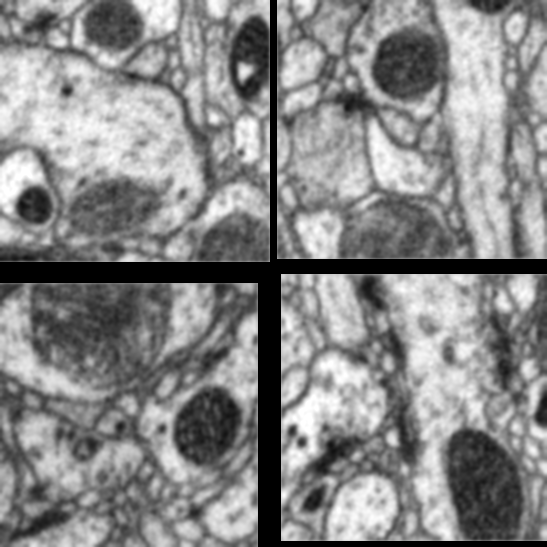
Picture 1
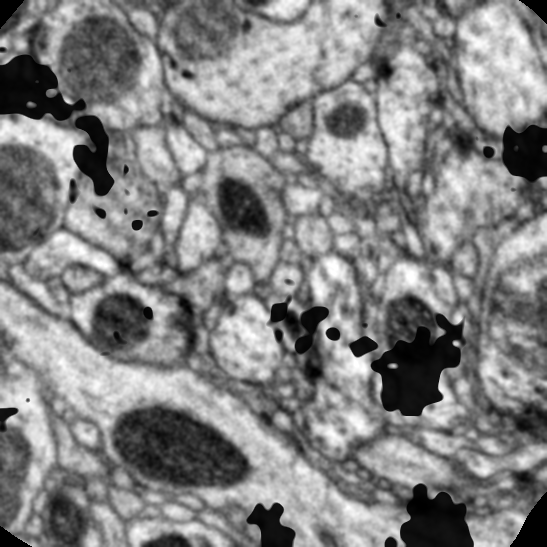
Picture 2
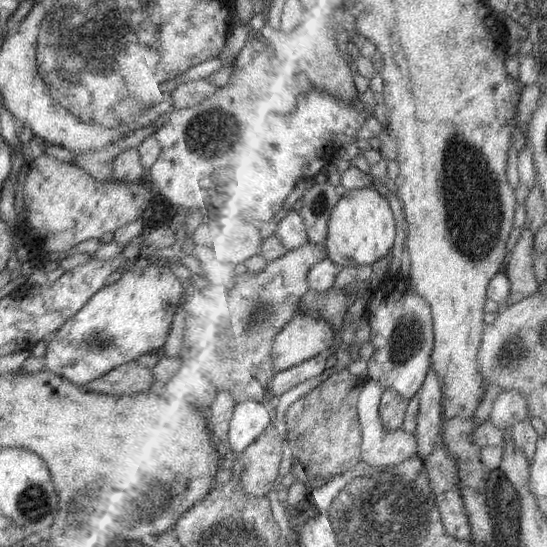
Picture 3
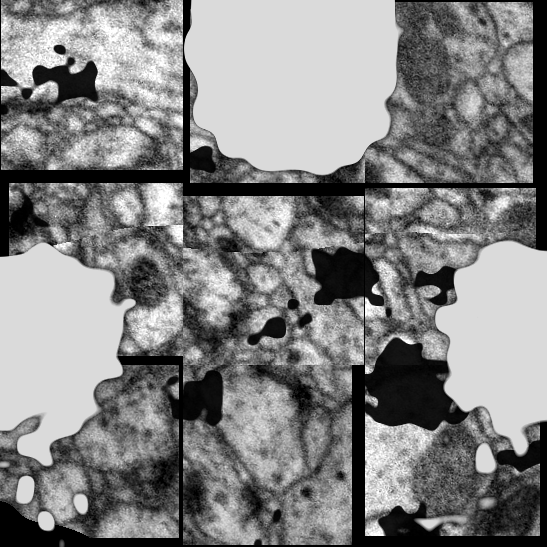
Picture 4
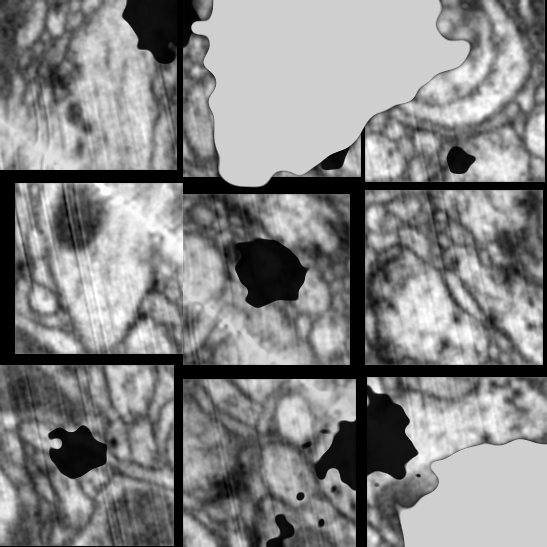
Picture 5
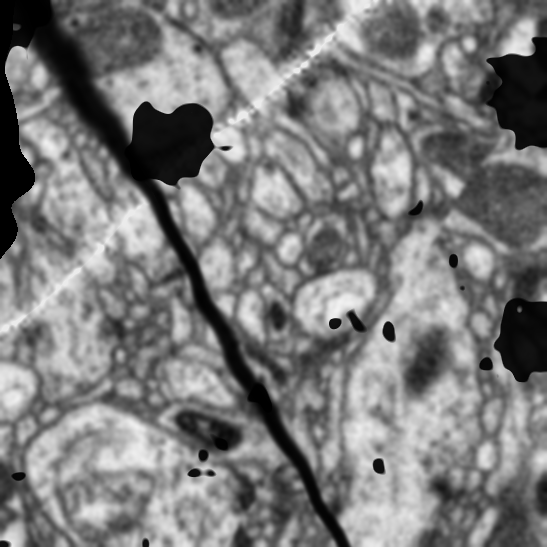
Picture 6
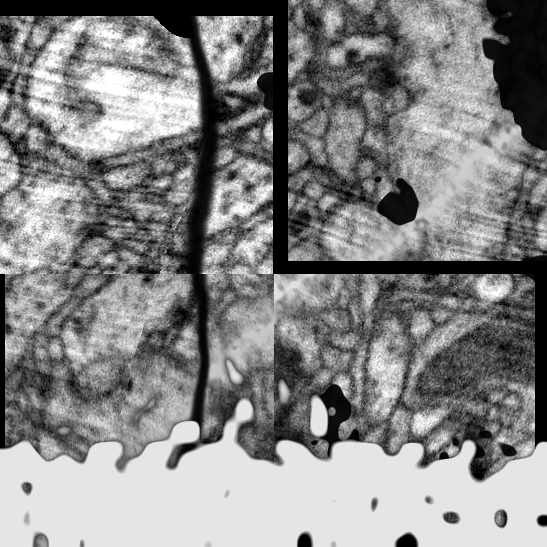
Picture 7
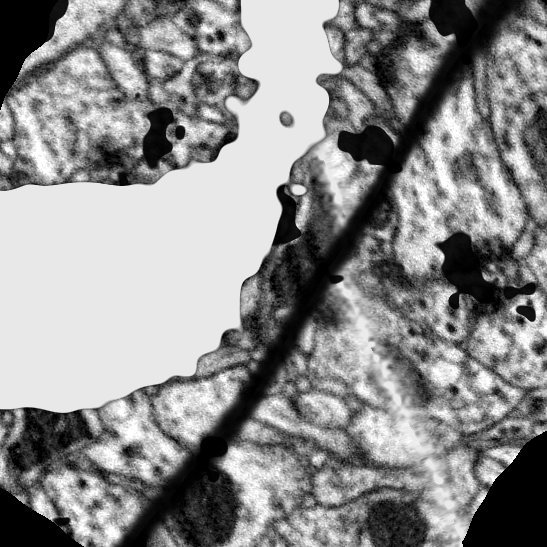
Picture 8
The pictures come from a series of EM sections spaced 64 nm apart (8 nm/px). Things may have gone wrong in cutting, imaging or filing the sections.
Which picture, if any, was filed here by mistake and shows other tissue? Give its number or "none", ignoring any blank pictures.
8

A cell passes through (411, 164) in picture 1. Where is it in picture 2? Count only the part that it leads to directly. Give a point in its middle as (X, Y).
(52, 256)

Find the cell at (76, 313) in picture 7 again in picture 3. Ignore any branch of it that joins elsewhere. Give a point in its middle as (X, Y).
(125, 319)

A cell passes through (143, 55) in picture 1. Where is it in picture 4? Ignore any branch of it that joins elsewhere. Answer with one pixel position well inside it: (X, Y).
(317, 436)

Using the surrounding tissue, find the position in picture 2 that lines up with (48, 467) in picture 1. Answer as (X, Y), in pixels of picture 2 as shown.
(473, 174)

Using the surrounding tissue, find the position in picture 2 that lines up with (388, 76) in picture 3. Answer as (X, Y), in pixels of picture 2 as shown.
(331, 487)

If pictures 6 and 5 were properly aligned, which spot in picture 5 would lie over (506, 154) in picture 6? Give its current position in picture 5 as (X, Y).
(0, 429)

